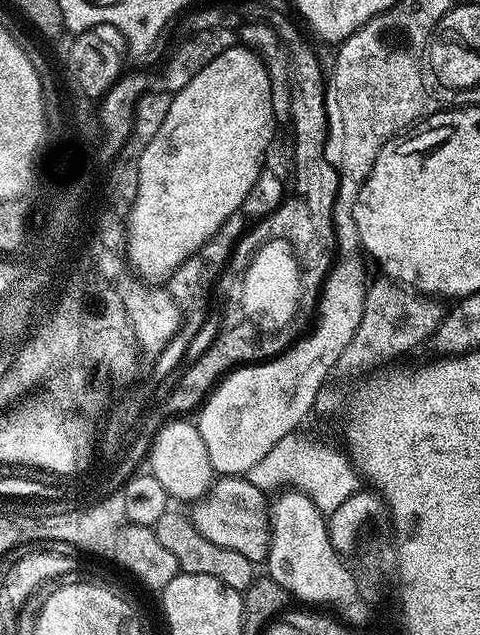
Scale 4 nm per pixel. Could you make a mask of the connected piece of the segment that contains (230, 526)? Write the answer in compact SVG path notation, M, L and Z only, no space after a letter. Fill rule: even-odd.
M245 477L215 478L207 495L193 504L192 518L194 527L208 541L224 545L248 557L251 565L262 565L270 554L270 513L267 492L256 489Z

